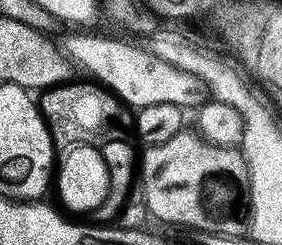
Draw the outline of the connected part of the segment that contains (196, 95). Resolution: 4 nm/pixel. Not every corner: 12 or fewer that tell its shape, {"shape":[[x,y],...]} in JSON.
{"shape":[[71,35],[61,50],[132,109],[198,109],[207,88],[138,42]]}

